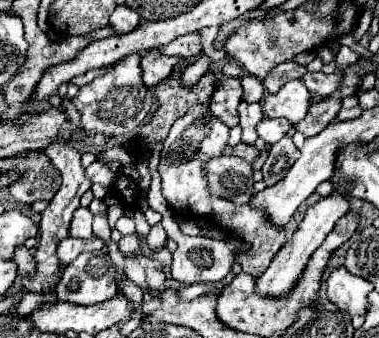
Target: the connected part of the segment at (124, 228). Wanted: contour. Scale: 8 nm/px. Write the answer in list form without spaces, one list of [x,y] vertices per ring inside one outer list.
[[[125,214],[117,220],[115,228],[121,233],[122,236],[131,235],[136,232],[133,219]]]

